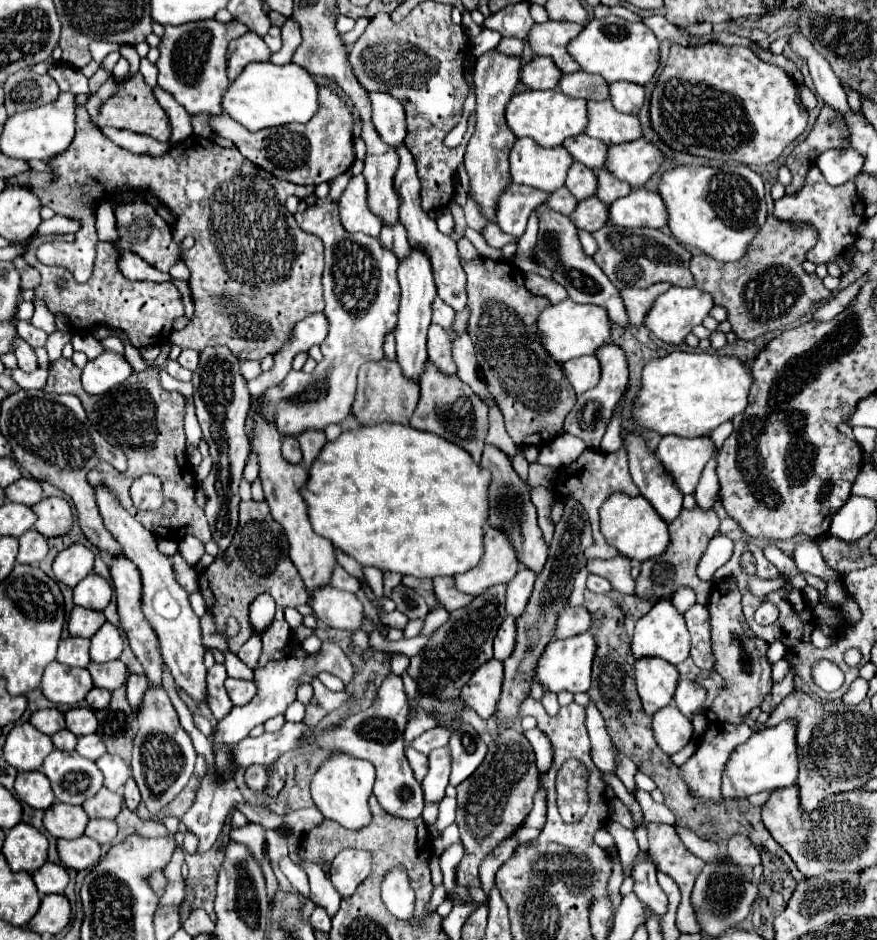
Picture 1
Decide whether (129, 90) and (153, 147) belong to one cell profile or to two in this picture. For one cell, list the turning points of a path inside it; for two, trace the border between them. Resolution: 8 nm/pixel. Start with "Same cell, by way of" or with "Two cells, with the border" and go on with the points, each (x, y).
Two cells, with the border (101, 129), (113, 127), (128, 130), (152, 136), (155, 140), (159, 140), (159, 142), (170, 143)

